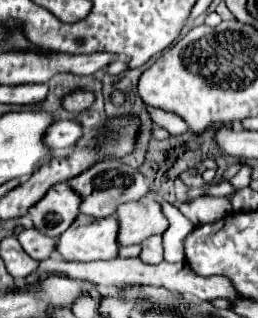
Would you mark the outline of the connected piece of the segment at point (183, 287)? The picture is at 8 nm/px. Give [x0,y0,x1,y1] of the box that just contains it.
[28,256,238,302]

